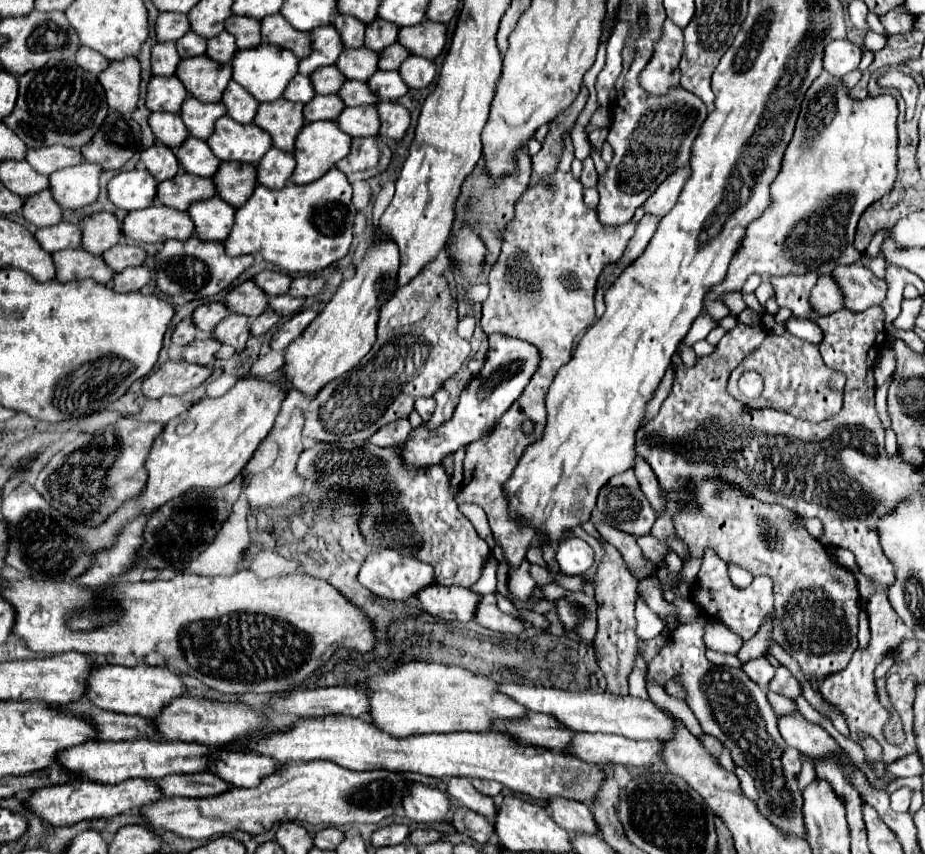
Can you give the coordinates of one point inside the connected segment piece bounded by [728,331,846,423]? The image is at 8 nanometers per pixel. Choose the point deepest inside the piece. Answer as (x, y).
(796, 380)

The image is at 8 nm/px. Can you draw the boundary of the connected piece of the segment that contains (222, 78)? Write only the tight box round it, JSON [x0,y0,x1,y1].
[176,55,230,103]

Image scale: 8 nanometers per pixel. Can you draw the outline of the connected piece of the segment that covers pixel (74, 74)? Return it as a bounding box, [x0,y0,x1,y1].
[2,61,108,149]

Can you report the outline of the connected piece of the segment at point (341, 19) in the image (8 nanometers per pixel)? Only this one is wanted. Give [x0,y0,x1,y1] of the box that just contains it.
[334,15,364,47]

